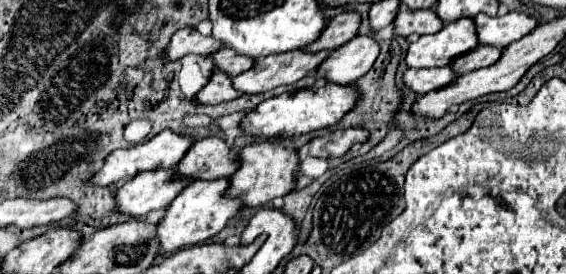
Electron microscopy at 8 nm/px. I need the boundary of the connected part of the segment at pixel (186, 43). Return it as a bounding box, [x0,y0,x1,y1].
[166,27,224,61]

